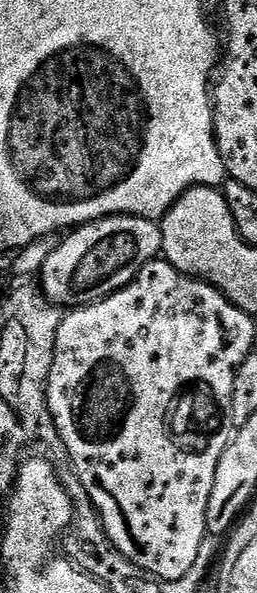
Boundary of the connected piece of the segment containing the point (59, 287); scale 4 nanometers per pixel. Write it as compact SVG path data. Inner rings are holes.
M108 215L105 219L94 219L74 228L59 242L57 249L49 253L41 272L41 290L50 303L60 309L88 307L91 303L100 303L105 297L125 289L153 260L160 258L163 249L163 228L154 219L142 219L136 215Z

